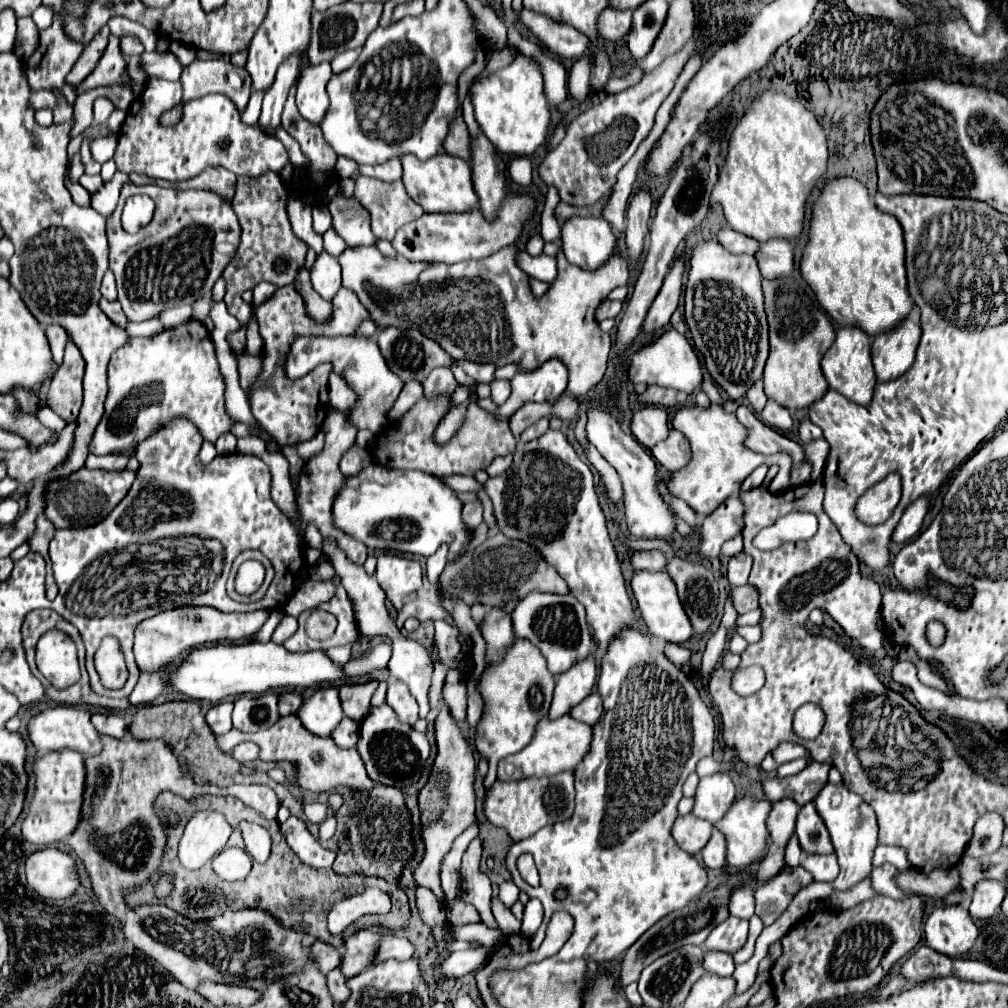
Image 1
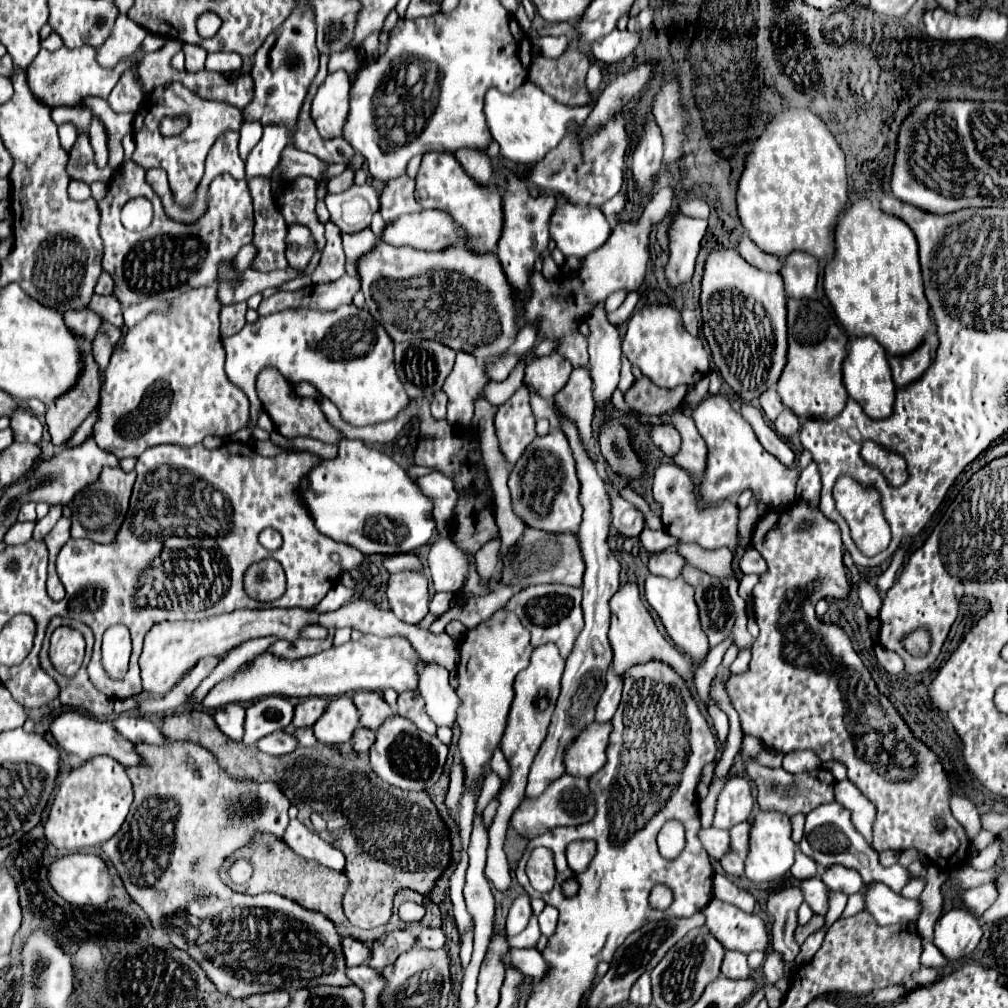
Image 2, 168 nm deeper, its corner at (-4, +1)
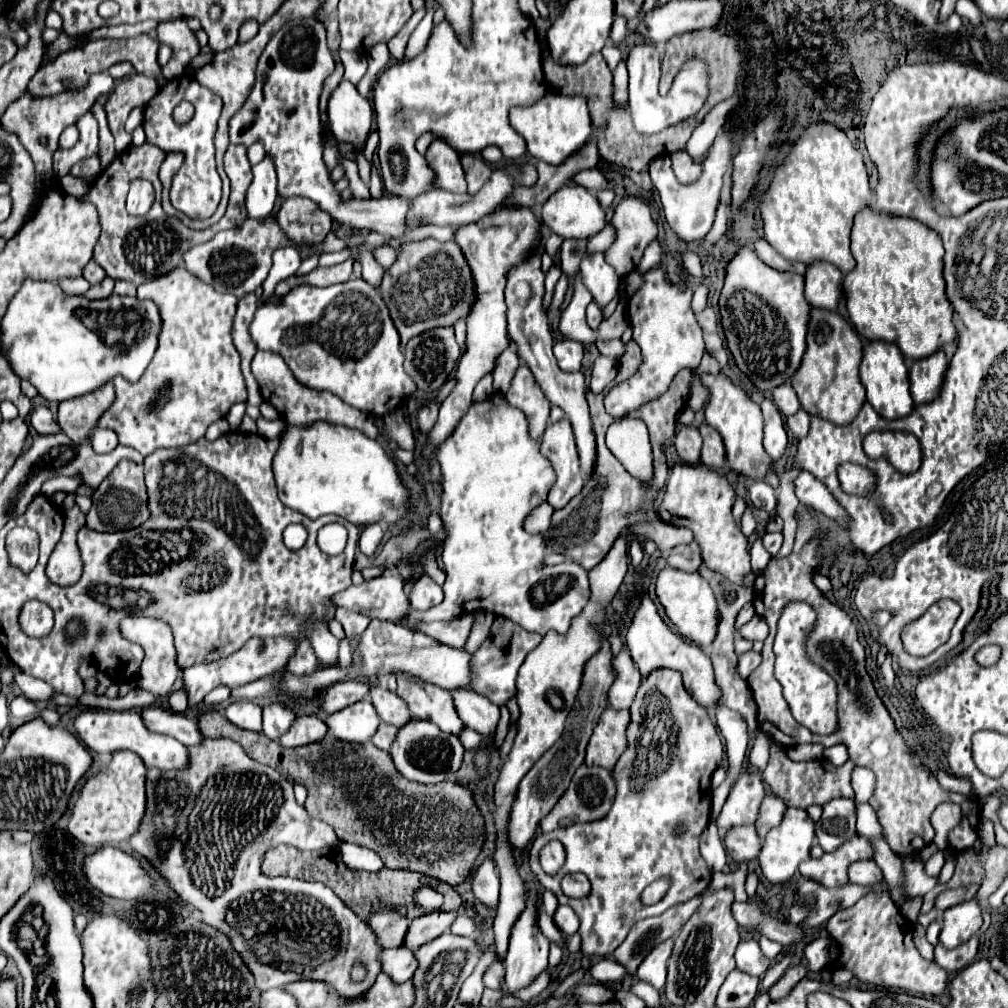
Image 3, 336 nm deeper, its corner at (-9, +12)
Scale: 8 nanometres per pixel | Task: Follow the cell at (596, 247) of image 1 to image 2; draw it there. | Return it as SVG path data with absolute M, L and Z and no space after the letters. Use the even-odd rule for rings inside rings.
M563 203L555 209L549 231L565 257L583 259L609 239L611 225L597 207Z

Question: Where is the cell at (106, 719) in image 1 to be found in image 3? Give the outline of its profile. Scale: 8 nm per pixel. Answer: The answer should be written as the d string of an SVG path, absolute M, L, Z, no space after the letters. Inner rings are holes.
M146 708L142 712L142 718L152 732L178 738L186 746L198 746L204 740L194 716L176 714L162 708Z

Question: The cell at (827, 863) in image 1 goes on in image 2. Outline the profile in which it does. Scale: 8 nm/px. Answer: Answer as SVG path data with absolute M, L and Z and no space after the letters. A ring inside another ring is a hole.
M827 867L821 873L821 881L833 889L833 891L843 891L847 895L857 893L865 883L861 879L861 875L849 867Z

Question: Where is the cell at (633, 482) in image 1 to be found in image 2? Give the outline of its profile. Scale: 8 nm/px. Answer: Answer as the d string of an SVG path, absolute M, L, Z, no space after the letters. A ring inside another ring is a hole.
M595 307L589 323L589 373L593 379L593 399L599 411L607 411L611 395L619 383L621 369L621 337L619 331L605 319L605 309Z

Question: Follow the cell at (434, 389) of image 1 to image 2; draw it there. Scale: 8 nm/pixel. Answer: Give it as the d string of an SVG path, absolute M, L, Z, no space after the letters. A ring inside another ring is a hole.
M437 391L433 395L433 401L431 401L431 413L435 419L445 419L445 407L447 407L447 395L445 391Z

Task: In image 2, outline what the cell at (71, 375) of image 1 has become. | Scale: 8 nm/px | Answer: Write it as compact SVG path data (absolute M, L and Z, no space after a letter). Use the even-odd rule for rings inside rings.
M85 355L85 371L81 371L81 379L77 379L77 387L73 391L65 391L61 399L55 399L47 407L47 427L53 439L53 445L63 445L73 431L81 425L81 421L93 411L99 403L99 371L97 363L91 355Z

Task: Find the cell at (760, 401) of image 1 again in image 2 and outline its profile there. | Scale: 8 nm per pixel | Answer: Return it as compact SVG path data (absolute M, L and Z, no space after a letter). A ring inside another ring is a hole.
M773 389L765 391L765 395L761 395L761 397L759 397L759 401L761 401L761 407L763 407L765 415L769 417L769 421L775 421L775 419L777 419L777 415L785 409L785 407L783 407L783 403L779 401L777 391L773 391Z

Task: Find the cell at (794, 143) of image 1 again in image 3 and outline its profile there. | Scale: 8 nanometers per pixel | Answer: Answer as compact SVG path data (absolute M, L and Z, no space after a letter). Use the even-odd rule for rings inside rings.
M816 122L804 130L804 134L796 140L796 144L792 144L792 154L776 170L776 176L768 192L762 196L760 210L762 210L766 240L780 256L786 256L786 260L804 264L822 260L834 264L840 272L848 274L856 266L856 260L850 254L852 220L858 210L872 206L872 198L874 192L870 188L870 178L860 150L856 150L854 144L848 140L848 136L834 124Z

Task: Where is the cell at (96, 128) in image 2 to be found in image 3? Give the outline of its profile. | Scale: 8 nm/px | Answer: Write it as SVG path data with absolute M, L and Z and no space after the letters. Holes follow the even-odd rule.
M134 74L128 78L122 78L116 82L114 90L108 94L108 100L104 104L108 114L110 130L116 138L116 152L122 152L130 146L132 136L126 134L124 122L134 106L146 106L156 94L158 94L158 82L156 78Z

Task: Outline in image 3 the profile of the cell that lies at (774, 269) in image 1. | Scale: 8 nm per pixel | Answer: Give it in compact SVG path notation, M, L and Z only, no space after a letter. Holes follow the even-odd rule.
M814 262L806 272L806 300L814 308L836 312L842 292L842 272L828 262Z

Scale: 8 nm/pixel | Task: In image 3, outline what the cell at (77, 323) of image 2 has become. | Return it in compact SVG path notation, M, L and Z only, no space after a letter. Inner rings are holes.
M106 276L102 282L98 282L98 284L90 286L90 290L86 292L86 296L88 296L88 298L92 298L92 300L98 300L98 298L108 298L108 296L112 294L112 290L114 290L114 278Z

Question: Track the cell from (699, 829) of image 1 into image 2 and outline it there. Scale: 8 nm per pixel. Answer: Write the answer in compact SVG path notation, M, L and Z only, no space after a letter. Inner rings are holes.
M701 827L697 837L701 839L701 845L709 853L711 859L719 859L723 853L729 851L729 833L727 831L721 831L715 827L707 827L707 829Z

